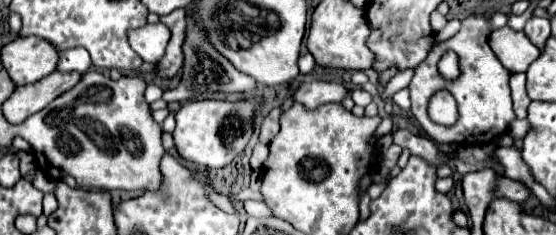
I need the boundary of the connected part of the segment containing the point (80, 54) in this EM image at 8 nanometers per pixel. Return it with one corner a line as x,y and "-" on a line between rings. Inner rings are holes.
71,48
61,52
59,66
55,68
57,72
79,72
85,74
91,68
91,56
87,54
85,48

